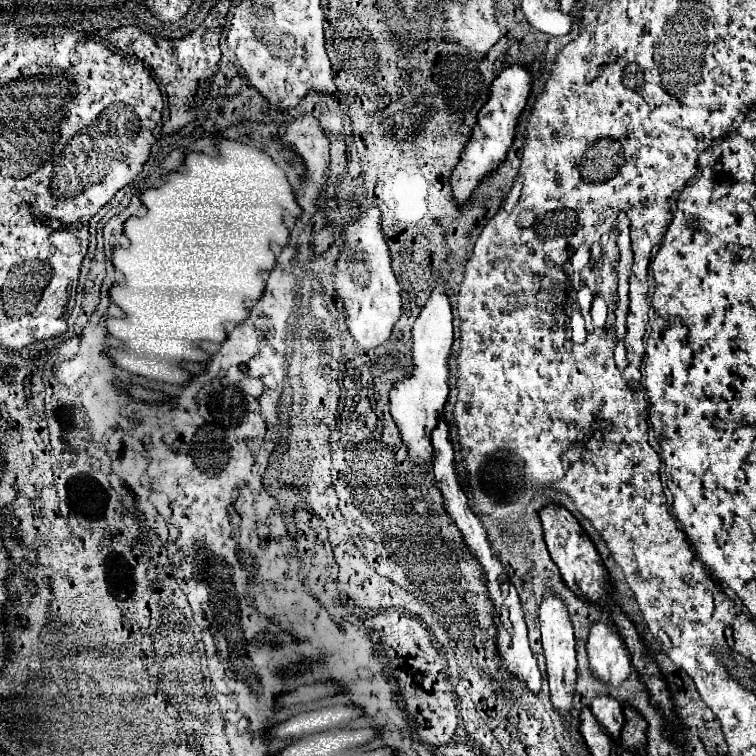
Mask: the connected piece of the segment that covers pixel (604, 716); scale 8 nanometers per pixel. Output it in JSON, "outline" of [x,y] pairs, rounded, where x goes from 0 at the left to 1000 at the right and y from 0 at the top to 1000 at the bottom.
{"outline":[[[799,918],[799,921],[788,921],[783,926],[783,942],[788,947],[788,952],[802,963],[802,968],[812,976],[820,974],[820,963],[825,958],[825,944],[823,944],[823,934],[815,923]]]}

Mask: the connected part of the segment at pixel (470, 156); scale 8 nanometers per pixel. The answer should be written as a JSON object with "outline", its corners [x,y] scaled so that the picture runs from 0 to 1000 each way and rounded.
{"outline":[[[688,85],[672,87],[651,108],[648,130],[635,146],[630,169],[624,172],[624,185],[614,196],[606,222],[601,222],[601,230],[598,230],[598,251],[601,251],[601,262],[606,270],[614,270],[619,259],[624,257],[624,251],[632,246],[632,241],[669,209],[669,201],[675,198],[675,190],[683,180],[685,156],[698,138],[701,122],[704,122],[704,98],[696,87],[688,87]]]}

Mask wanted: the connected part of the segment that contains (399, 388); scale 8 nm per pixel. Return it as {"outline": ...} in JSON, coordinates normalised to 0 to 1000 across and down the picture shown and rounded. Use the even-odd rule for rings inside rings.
{"outline":[[[582,365],[574,368],[574,381],[563,405],[558,407],[556,418],[545,434],[545,474],[548,474],[548,492],[540,503],[521,508],[516,516],[516,548],[529,566],[532,582],[540,590],[540,601],[548,614],[566,619],[571,614],[571,587],[569,574],[579,561],[579,550],[593,526],[593,500],[595,487],[593,476],[598,468],[601,437],[598,437],[598,405],[587,384],[587,370]]]}

